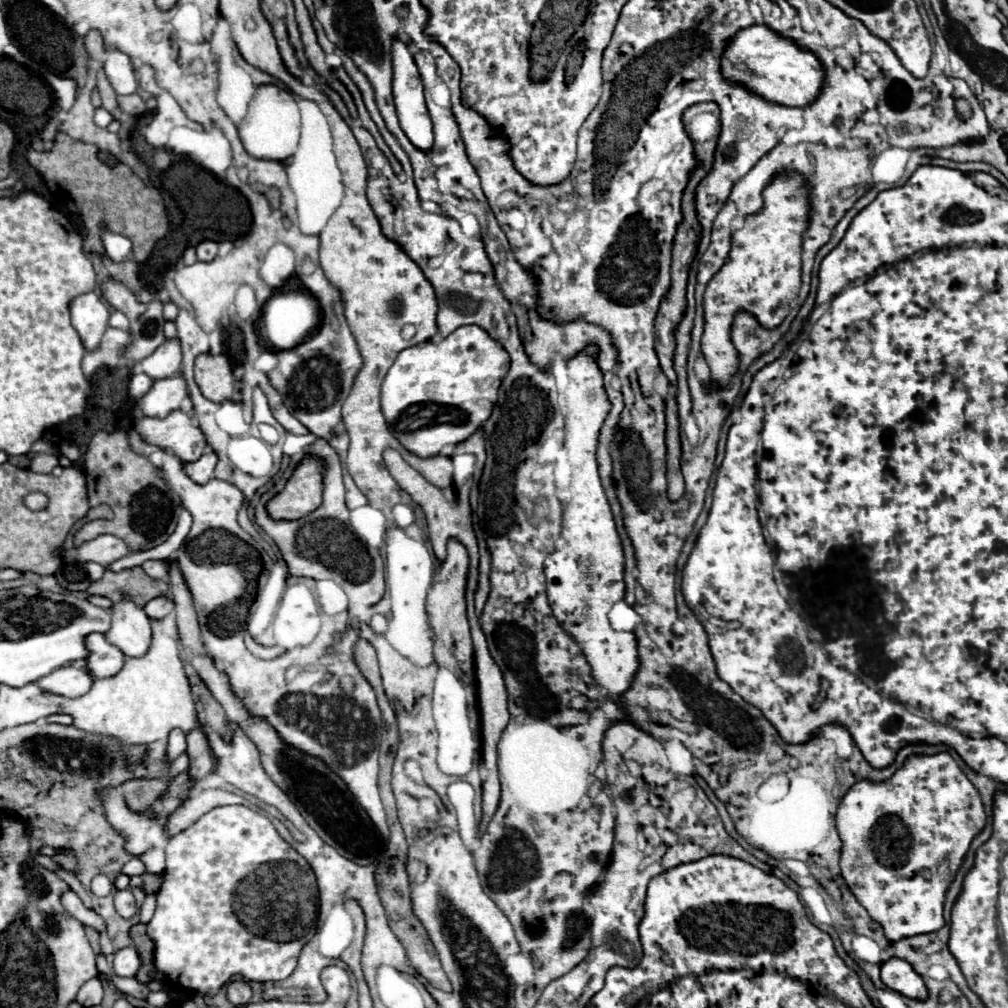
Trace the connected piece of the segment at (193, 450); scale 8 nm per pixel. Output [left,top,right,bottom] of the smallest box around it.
[133,410,208,462]

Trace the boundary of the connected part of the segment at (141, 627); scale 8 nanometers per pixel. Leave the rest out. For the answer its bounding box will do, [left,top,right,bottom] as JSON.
[106,600,152,658]

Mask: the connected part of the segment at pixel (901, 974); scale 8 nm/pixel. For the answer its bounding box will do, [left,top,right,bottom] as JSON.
[882,958,928,1000]

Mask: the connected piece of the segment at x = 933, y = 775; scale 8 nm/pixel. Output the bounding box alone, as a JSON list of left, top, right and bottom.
[836,752,986,942]

